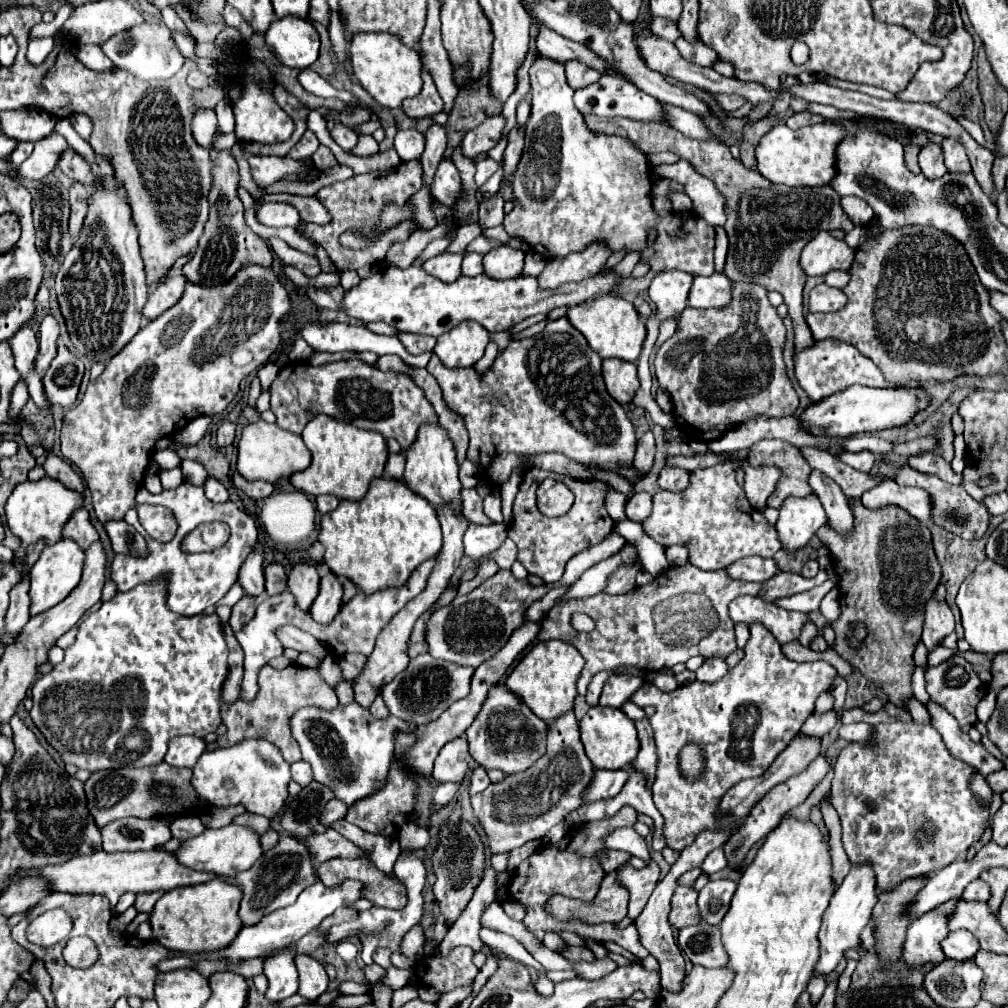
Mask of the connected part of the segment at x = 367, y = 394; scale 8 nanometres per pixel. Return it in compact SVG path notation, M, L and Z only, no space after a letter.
M350 358L350 360L340 360L340 362L330 362L330 366L316 366L312 368L307 362L297 363L290 362L285 366L292 364L292 372L288 378L281 380L279 375L270 386L272 392L272 412L276 414L276 424L284 430L290 430L294 434L302 434L304 426L318 414L330 414L336 420L342 422L350 422L358 428L368 428L368 430L376 430L380 432L384 438L396 438L398 444L402 446L402 450L406 452L412 446L412 440L416 440L416 432L420 430L420 424L438 424L438 416L432 408L432 404L428 402L424 390L408 376L402 372L394 372L394 370L378 370L376 366L370 366L358 358Z

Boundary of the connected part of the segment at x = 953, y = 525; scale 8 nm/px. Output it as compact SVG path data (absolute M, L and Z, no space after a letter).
M898 464L896 466L896 476L894 480L902 486L920 486L924 488L926 492L930 492L932 496L932 522L938 524L940 528L946 528L948 532L964 538L964 540L978 540L986 534L988 530L988 522L990 522L990 514L986 510L986 506L982 502L976 502L972 500L962 486L952 486L952 484L946 484L942 482L938 476L932 476L932 474L920 474L916 470L912 470L910 466L906 464Z

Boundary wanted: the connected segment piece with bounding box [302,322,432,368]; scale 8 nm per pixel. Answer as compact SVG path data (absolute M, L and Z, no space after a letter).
M312 322L312 324L306 324L302 328L302 338L316 350L316 352L364 352L364 350L370 350L370 352L376 352L376 354L396 354L400 356L406 364L412 364L412 366L418 366L418 368L424 368L432 356L432 352L424 352L424 354L418 354L418 356L412 356L406 352L406 348L402 346L402 342L394 336L380 336L380 334L374 334L370 332L368 328L364 326L352 326L352 324L344 324L344 322L326 322L326 324L318 324L318 322Z

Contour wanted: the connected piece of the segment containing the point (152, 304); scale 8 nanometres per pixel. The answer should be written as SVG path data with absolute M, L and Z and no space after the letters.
M178 274L174 278L160 280L160 284L156 286L156 290L148 294L148 300L144 304L144 312L142 314L148 320L154 320L164 310L168 310L170 306L174 306L176 300L180 300L180 296L184 292L184 286L186 286L186 280L184 280L182 274Z

